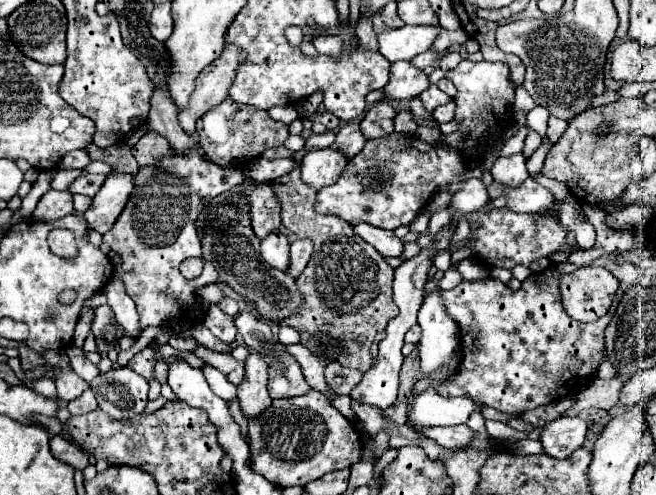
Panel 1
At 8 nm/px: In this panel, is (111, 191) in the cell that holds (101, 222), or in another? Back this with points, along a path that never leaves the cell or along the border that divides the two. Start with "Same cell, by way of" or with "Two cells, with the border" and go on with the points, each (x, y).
Same cell, by way of (105, 207)

